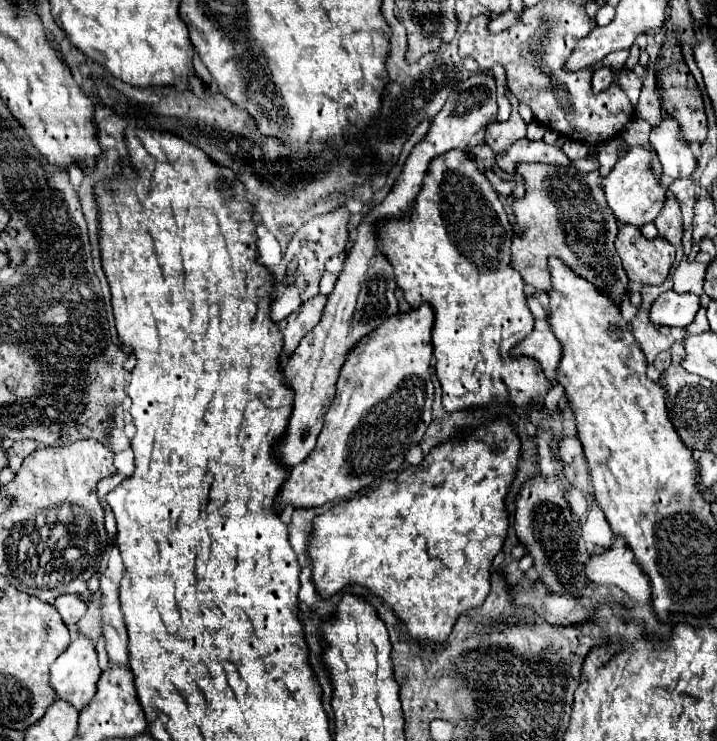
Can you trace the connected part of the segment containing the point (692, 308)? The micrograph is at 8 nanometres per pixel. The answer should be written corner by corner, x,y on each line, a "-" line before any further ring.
666,291
652,303
650,319
656,325
684,329
696,317
698,309
700,309
700,295

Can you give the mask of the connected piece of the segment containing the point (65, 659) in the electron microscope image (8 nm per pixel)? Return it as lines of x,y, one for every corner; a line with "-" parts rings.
76,637
68,649
54,661
50,667
50,685
56,691
56,697
62,701
68,701
74,709
82,709
92,701
96,695
96,683
100,679
100,667
98,667
98,657
94,649
94,641
88,637

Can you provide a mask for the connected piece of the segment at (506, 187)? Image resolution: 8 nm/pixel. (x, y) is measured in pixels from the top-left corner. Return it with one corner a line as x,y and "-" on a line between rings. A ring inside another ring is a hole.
486,169
484,175
486,175
486,179
490,181
492,189
494,189
500,197
512,197
512,191
514,191
514,187
516,187
514,181
504,181
504,179
500,179
492,169

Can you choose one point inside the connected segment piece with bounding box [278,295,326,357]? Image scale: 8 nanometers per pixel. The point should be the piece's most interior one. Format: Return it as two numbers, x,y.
296,325

